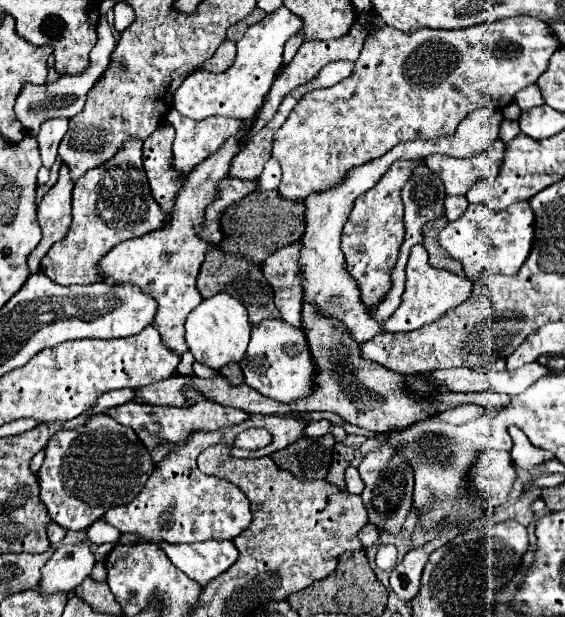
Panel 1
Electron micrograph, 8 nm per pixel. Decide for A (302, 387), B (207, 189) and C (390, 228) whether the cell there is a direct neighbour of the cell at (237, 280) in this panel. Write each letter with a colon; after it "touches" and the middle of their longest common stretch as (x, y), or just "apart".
A: touches (265, 319)
B: touches (198, 272)
C: apart

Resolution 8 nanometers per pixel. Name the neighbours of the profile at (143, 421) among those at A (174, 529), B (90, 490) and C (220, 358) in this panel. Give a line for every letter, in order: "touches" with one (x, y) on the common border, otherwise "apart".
A: touches (200, 430)
B: touches (134, 433)
C: apart

